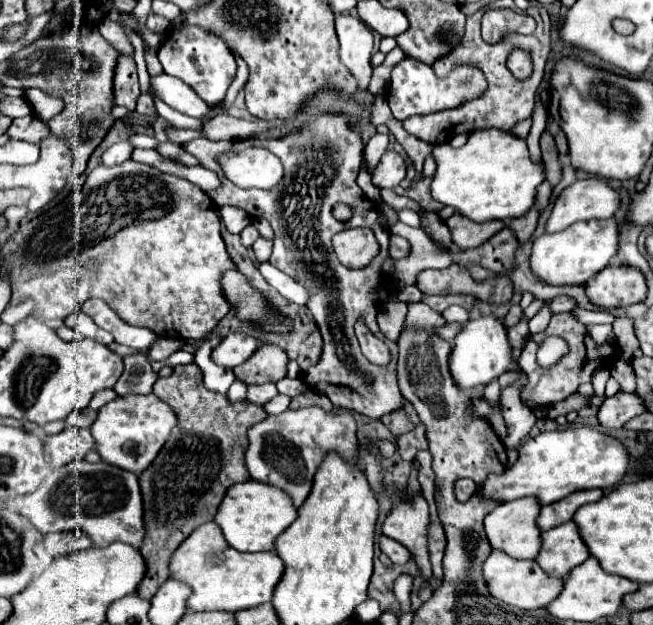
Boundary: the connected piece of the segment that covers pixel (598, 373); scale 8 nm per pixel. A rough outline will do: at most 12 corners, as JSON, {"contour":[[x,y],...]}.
{"contour":[[601,367],[594,372],[591,383],[597,396],[604,396],[611,371]]}

